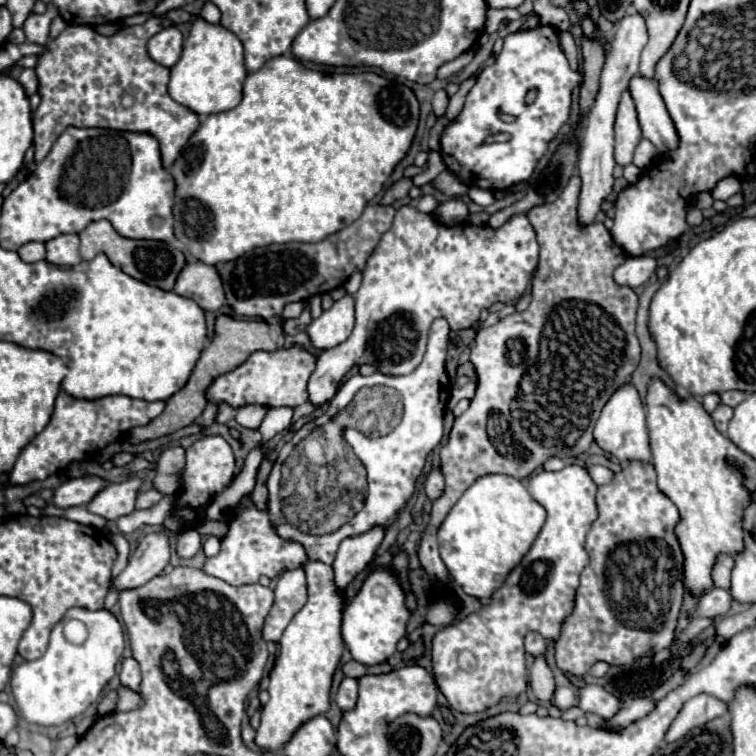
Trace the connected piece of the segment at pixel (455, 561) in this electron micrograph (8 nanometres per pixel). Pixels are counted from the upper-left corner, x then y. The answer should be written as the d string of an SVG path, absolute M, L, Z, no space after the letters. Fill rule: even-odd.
M485 475L477 479L453 505L447 519L439 529L439 551L441 559L453 577L453 581L471 597L491 597L493 591L505 581L509 571L523 559L533 545L545 523L545 509L529 495L525 485L509 475Z

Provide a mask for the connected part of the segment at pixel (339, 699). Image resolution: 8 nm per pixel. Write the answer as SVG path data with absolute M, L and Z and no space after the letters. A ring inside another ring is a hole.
M345 677L341 681L337 697L335 697L335 703L339 705L341 711L351 711L355 707L355 703L357 703L357 679Z

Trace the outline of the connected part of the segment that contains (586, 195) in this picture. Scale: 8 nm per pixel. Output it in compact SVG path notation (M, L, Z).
M639 13L625 15L619 21L615 43L605 53L605 65L599 79L599 95L595 97L595 103L587 115L585 133L581 139L581 151L579 151L579 175L581 175L581 197L579 197L579 221L591 223L601 209L601 203L611 193L615 178L614 159L614 123L619 105L621 93L629 87L629 81L639 73L639 57L647 43L647 27L645 19Z

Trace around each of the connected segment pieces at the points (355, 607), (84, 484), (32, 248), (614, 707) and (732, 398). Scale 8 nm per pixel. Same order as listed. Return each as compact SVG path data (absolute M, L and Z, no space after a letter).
M375 569L363 583L361 591L345 607L343 613L343 641L353 659L361 665L379 665L395 653L397 641L405 635L409 611L405 607L403 591L397 579L387 569Z
M85 475L79 479L69 479L53 491L53 505L61 509L87 505L103 487L105 481L101 477Z
M25 243L17 253L27 263L41 261L41 259L45 259L45 243Z
M585 685L579 689L579 709L595 713L601 719L611 719L621 709L621 699L599 685Z
M723 391L721 393L721 403L731 405L731 407L737 407L745 397L747 397L745 391Z

